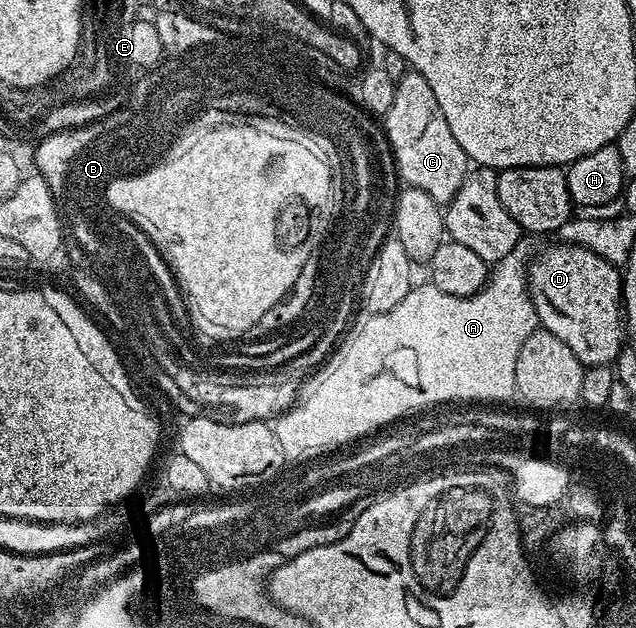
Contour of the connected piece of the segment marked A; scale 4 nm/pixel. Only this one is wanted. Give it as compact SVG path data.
M523 244L516 246L513 252L509 252L509 256L505 256L499 262L494 263L490 267L487 283L473 296L468 298L449 296L449 292L441 292L433 285L424 284L424 286L419 286L419 284L415 284L412 285L410 292L405 296L405 300L401 300L401 304L397 304L397 308L389 308L389 312L381 312L380 314L364 313L363 318L357 319L352 324L351 331L343 338L343 343L340 346L338 343L332 349L327 361L307 379L305 385L300 389L294 406L290 406L278 418L274 419L275 435L283 438L283 450L287 450L292 456L304 454L305 452L322 451L323 449L335 452L339 450L338 446L343 446L346 442L356 441L355 443L358 443L360 440L374 435L376 433L374 430L378 426L388 425L387 427L390 427L416 412L423 412L428 408L438 407L440 404L503 404L507 397L512 397L515 394L517 352L521 352L521 344L525 344L525 340L539 326L539 317L533 308L533 300L527 290L525 281L529 265L529 253L527 254L525 246Z

